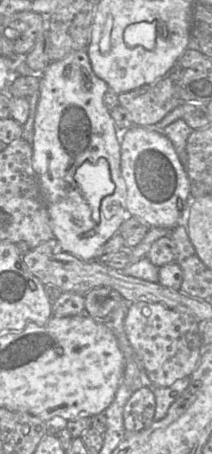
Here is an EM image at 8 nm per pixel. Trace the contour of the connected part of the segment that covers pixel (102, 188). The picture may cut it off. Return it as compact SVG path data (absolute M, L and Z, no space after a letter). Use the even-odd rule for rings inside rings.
M104 158L95 163L84 162L74 175L83 198L91 209L91 217L95 223L100 220L101 200L115 190L109 165Z

